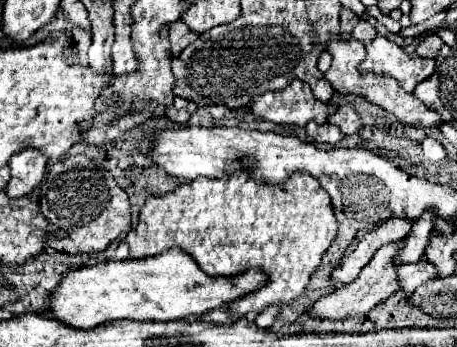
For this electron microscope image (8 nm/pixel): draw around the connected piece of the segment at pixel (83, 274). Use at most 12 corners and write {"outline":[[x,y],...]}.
{"outline":[[171,248],[69,270],[55,320],[181,320],[265,284],[261,270],[207,276]]}

